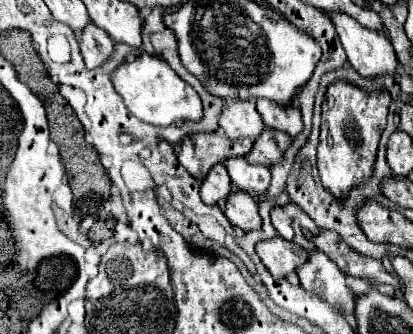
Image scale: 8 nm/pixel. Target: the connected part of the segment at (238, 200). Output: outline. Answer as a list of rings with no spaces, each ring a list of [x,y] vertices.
[[[235,190],[229,194],[225,204],[225,216],[235,228],[243,232],[261,230],[261,216],[257,212],[257,202],[253,196],[247,196],[247,192]]]

